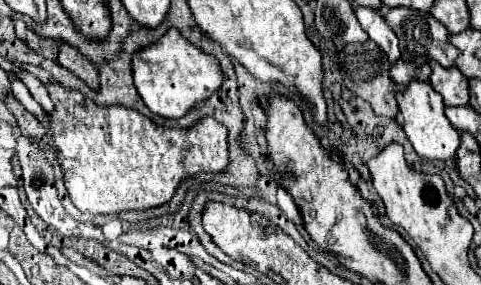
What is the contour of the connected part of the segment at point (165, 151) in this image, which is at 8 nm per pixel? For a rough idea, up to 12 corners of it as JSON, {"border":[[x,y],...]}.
{"border":[[50,85],[82,213],[154,209],[228,169],[214,119],[164,129]]}

